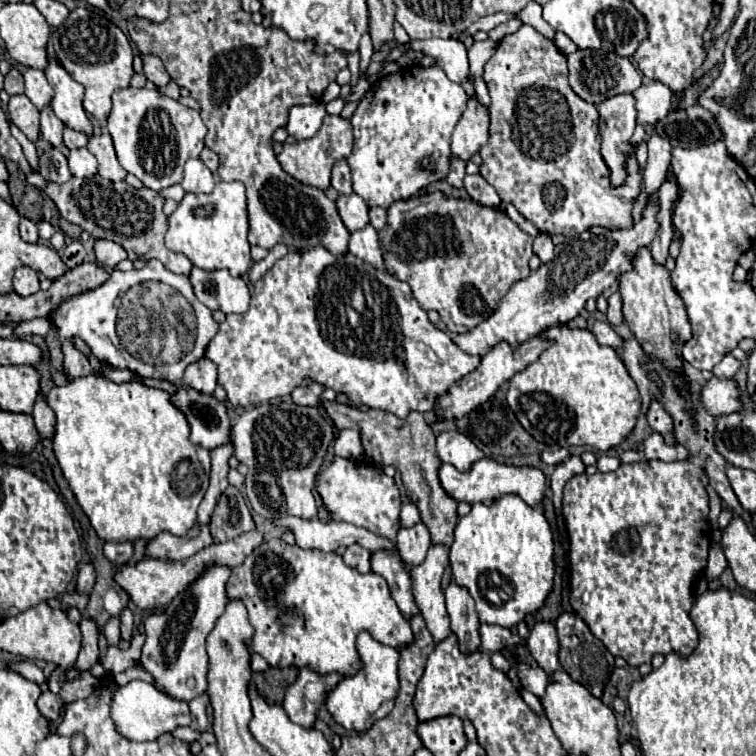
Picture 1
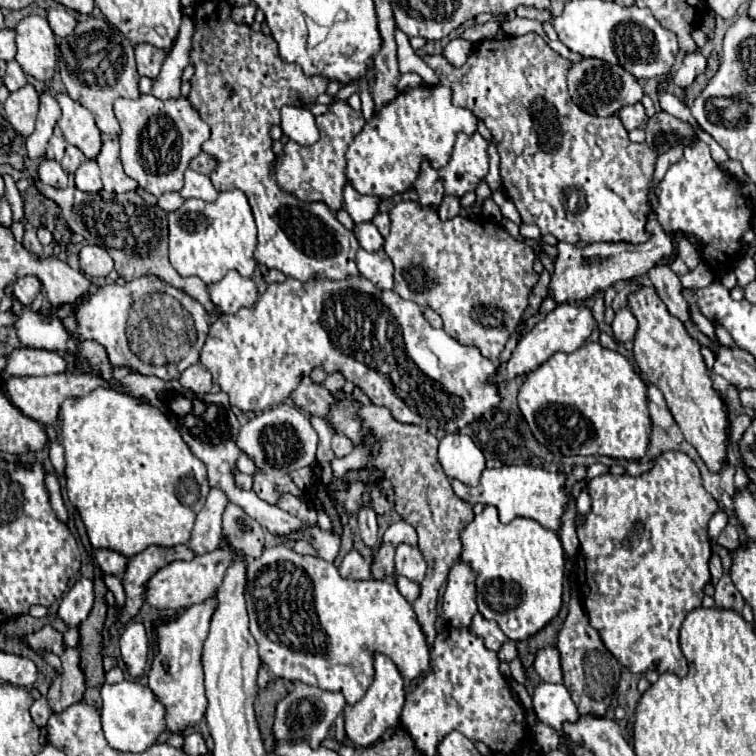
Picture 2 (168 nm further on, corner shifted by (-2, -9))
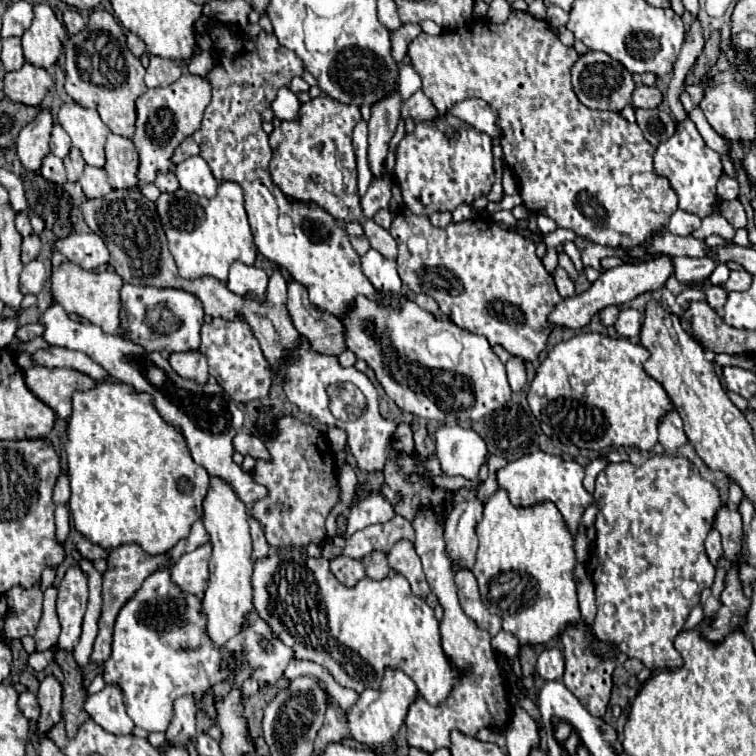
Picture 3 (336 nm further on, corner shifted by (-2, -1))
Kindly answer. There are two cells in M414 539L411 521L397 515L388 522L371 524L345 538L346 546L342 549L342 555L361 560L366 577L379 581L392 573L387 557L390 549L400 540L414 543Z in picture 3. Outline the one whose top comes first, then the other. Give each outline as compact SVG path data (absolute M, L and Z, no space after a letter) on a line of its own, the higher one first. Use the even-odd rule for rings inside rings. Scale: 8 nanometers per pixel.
M397 515L388 522L371 524L354 532L350 538L345 538L346 546L342 549L342 555L362 561L371 552L382 551L388 555L390 549L400 540L414 543L414 539L415 533L411 521Z
M382 551L371 552L362 559L362 564L366 572L366 577L372 580L383 580L389 577L392 571L388 566L388 557Z

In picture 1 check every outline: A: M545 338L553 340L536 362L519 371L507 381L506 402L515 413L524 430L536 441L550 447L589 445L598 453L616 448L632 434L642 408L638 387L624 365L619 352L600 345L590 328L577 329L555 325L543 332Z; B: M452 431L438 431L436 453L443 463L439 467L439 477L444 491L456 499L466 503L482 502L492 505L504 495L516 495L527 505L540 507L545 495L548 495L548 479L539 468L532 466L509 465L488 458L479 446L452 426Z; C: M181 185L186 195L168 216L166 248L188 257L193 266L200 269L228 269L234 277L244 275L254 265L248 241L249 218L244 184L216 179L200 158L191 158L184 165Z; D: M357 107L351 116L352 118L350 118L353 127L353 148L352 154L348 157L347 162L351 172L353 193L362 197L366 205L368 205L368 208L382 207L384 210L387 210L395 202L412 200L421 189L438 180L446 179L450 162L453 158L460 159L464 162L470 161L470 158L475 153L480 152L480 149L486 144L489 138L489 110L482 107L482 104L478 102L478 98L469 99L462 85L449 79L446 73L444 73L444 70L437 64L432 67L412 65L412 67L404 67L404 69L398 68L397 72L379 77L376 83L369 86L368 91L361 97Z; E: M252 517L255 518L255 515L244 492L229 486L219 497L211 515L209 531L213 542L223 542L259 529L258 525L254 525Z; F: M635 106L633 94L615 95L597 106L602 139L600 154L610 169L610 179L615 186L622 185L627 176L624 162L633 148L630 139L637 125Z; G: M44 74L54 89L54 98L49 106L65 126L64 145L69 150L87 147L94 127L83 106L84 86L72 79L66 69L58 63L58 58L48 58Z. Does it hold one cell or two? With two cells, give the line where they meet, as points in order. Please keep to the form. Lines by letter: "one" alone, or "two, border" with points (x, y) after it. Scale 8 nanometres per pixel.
A: one
B: two, border (485, 457), (480, 458), (465, 472), (460, 471), (452, 464), (443, 464)
C: two, border (216, 179), (210, 192), (186, 192)
D: two, border (469, 99), (450, 135), (449, 147), (453, 157)
E: one
F: one
G: two, border (65, 127), (73, 128), (88, 137)

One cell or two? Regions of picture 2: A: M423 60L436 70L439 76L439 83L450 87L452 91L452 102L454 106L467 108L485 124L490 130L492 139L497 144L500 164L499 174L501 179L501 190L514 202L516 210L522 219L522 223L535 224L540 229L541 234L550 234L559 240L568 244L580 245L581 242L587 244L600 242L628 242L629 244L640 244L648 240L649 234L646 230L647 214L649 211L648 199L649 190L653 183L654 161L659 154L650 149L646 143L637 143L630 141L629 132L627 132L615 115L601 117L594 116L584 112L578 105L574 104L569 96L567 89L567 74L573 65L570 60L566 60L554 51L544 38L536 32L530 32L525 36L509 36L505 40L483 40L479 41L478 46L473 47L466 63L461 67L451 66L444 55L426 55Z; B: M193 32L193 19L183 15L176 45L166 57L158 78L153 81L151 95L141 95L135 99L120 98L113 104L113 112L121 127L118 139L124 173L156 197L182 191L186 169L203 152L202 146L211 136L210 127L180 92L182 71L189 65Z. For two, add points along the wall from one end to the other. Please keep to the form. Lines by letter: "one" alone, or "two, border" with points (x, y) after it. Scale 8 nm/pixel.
A: one
B: two, border (150, 95), (164, 100), (180, 96)

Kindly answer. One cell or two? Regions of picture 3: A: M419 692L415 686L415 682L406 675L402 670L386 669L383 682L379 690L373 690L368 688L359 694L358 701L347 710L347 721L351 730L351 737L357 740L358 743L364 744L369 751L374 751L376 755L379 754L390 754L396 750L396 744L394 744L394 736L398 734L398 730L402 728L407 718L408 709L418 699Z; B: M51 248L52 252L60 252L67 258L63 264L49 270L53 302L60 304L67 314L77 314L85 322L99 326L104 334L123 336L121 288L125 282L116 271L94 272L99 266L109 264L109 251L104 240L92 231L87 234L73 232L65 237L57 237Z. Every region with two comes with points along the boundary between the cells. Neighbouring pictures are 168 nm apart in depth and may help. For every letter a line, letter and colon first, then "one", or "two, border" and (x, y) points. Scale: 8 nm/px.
A: one
B: two, border (67, 261), (71, 261), (83, 269), (93, 271)

